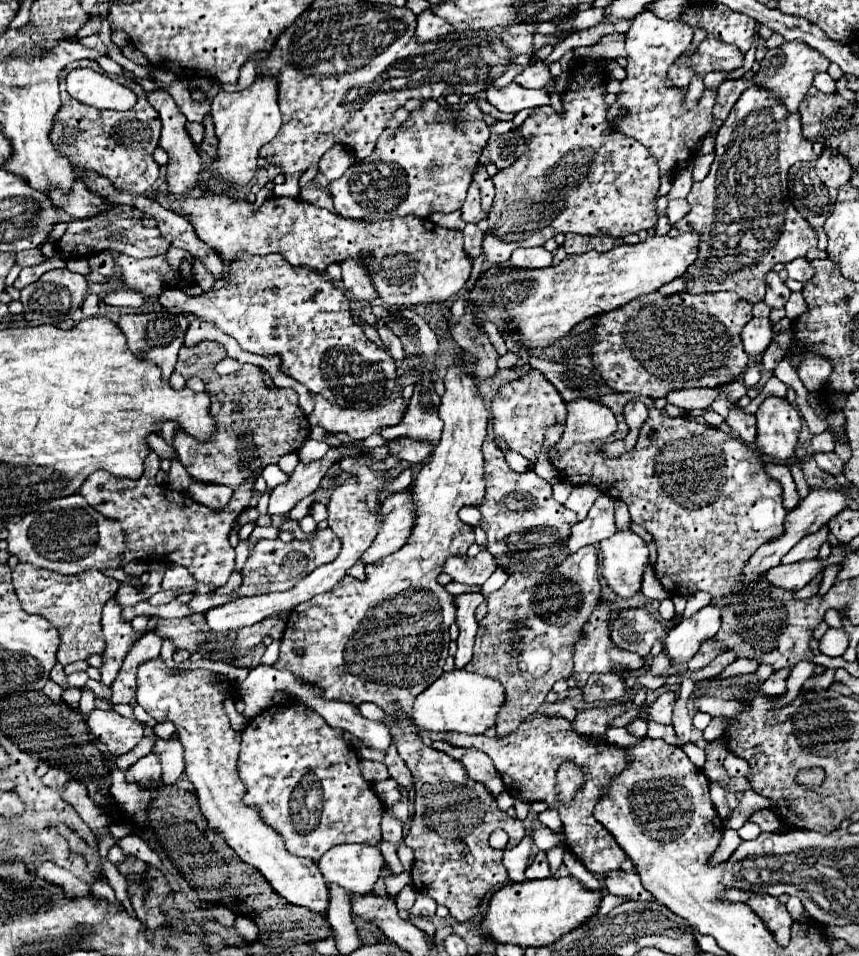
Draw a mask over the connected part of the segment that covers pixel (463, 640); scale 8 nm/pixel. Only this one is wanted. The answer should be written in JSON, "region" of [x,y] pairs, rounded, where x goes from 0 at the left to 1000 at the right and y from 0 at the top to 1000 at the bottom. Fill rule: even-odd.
{"region":[[[542,619],[536,623],[529,623],[529,630],[531,630],[531,653],[536,657],[533,682],[529,690],[531,690],[531,699],[540,699],[549,688],[552,665],[556,659],[556,653],[552,649],[552,638],[563,630],[563,623],[559,619]]]}

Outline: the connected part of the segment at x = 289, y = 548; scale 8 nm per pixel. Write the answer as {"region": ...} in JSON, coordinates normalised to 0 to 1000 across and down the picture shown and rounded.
{"region":[[[368,554],[363,559],[363,563],[359,565],[338,565],[338,567],[328,567],[326,563],[321,565],[300,565],[282,594],[282,613],[277,617],[272,617],[268,623],[277,626],[277,623],[298,623],[298,621],[314,621],[314,619],[333,619],[338,615],[342,615],[342,611],[347,611],[347,607],[356,605],[366,594],[386,588],[393,577],[396,577],[396,565],[393,561],[384,554]]]}

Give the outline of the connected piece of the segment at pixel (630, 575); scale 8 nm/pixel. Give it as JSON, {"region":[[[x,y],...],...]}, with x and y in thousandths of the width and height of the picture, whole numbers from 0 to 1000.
{"region":[[[726,554],[726,556],[717,556],[715,561],[705,563],[698,567],[698,575],[701,575],[701,600],[705,611],[724,626],[736,626],[745,619],[747,615],[747,605],[750,605],[750,596],[754,592],[754,569],[738,559],[736,554]]]}

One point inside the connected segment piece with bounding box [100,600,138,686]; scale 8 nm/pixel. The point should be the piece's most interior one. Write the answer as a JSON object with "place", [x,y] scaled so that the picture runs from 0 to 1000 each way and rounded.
{"place":[137,664]}

